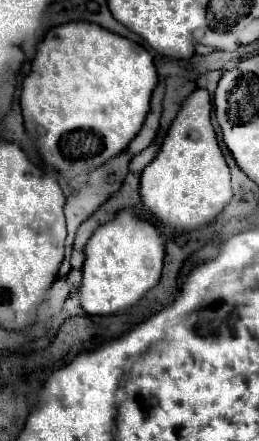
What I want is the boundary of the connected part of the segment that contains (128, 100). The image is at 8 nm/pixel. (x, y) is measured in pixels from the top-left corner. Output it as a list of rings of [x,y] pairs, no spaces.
[[[67,23],[51,29],[37,47],[31,75],[23,81],[21,109],[25,131],[33,135],[41,157],[61,173],[73,191],[83,189],[87,173],[127,149],[139,133],[149,111],[149,99],[157,85],[157,71],[149,51],[125,37],[91,23]]]

